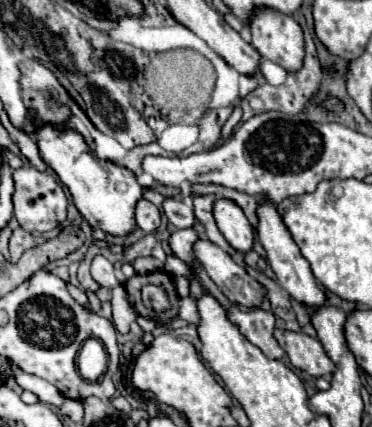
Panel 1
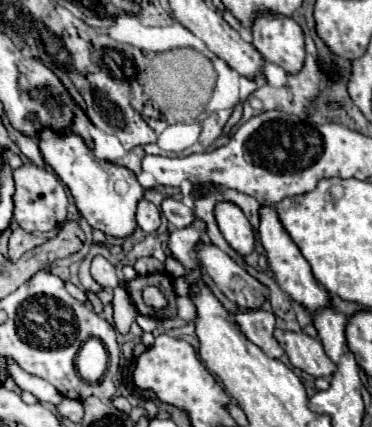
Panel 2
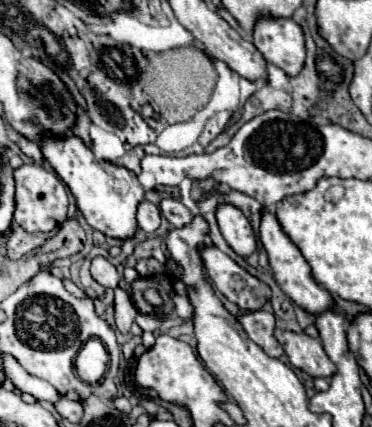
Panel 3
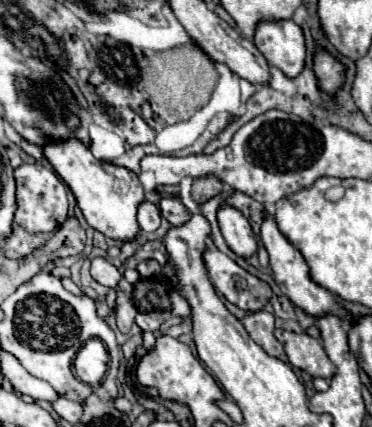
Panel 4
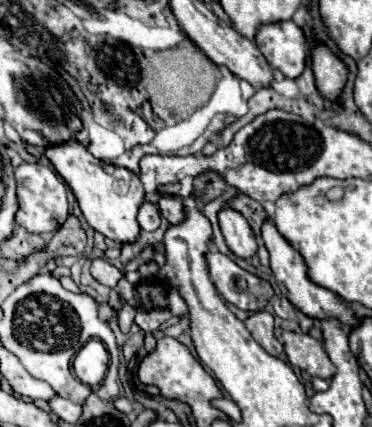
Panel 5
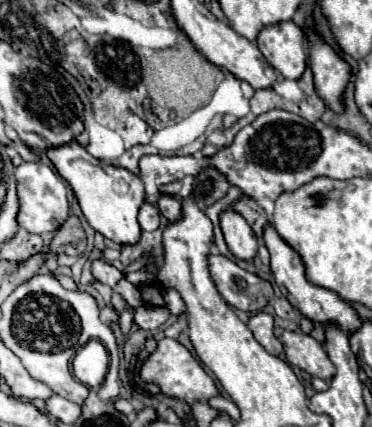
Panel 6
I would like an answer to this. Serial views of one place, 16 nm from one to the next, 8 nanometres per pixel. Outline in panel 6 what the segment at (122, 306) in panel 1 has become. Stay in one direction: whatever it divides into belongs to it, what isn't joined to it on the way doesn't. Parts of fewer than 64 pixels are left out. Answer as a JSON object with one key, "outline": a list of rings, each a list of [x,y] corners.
{"outline":[[[126,306],[126,308],[120,312],[120,316],[118,316],[118,324],[120,324],[122,334],[128,334],[128,332],[130,332],[132,322],[134,322],[134,308],[132,308],[132,306]]]}

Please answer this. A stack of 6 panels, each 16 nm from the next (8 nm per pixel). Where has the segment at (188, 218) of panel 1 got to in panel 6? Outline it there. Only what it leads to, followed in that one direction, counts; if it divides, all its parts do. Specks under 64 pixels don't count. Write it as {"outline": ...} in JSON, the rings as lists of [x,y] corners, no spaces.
{"outline":[[[160,196],[158,198],[158,208],[162,212],[164,218],[168,218],[168,222],[176,222],[180,220],[180,208],[182,208],[182,202],[174,196]]]}

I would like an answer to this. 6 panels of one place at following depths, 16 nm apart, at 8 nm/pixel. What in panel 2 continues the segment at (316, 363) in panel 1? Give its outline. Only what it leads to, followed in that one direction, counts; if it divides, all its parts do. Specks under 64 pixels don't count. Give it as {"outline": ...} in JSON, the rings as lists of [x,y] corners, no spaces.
{"outline":[[[276,330],[274,336],[286,350],[290,364],[294,368],[304,370],[314,378],[330,376],[336,370],[318,338],[312,338],[304,332],[288,332],[288,330]]]}

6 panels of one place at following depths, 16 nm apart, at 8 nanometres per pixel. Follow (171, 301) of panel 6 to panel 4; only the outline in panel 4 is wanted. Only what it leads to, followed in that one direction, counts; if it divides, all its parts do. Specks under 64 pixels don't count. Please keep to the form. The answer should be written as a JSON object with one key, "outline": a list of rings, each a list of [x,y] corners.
{"outline":[[[172,290],[172,306],[174,306],[172,312],[180,318],[192,316],[192,308],[188,308],[188,300],[184,300],[184,296],[180,296],[176,290]]]}

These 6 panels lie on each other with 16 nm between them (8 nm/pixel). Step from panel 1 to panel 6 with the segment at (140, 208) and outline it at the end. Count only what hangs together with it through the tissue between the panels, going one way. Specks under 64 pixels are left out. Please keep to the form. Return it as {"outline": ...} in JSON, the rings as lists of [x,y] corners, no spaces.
{"outline":[[[144,202],[140,212],[138,212],[138,222],[140,222],[140,228],[146,230],[146,232],[152,232],[160,226],[160,212],[156,206]]]}

